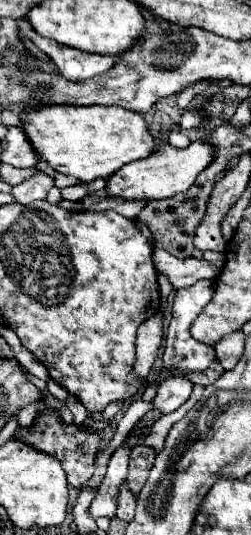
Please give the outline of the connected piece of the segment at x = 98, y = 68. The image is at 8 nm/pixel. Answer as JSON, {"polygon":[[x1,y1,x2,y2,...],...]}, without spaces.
{"polygon":[[27,17,17,19,19,33,27,35,45,55,53,59,53,63,59,67,59,73,69,81,85,81,95,75,105,73,113,63,121,59,121,55,109,57,109,55,91,55,85,51,75,51,73,47,63,47,61,43,55,43,51,39,43,39,37,35,37,31,31,27]]}

